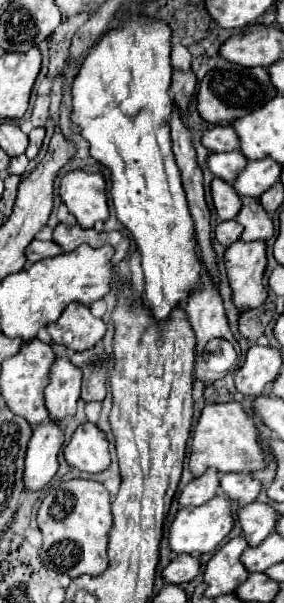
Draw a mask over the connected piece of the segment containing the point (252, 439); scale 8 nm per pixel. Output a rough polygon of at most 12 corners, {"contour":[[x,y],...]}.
{"contour":[[240,402],[204,406],[192,476],[264,468],[258,430]]}

